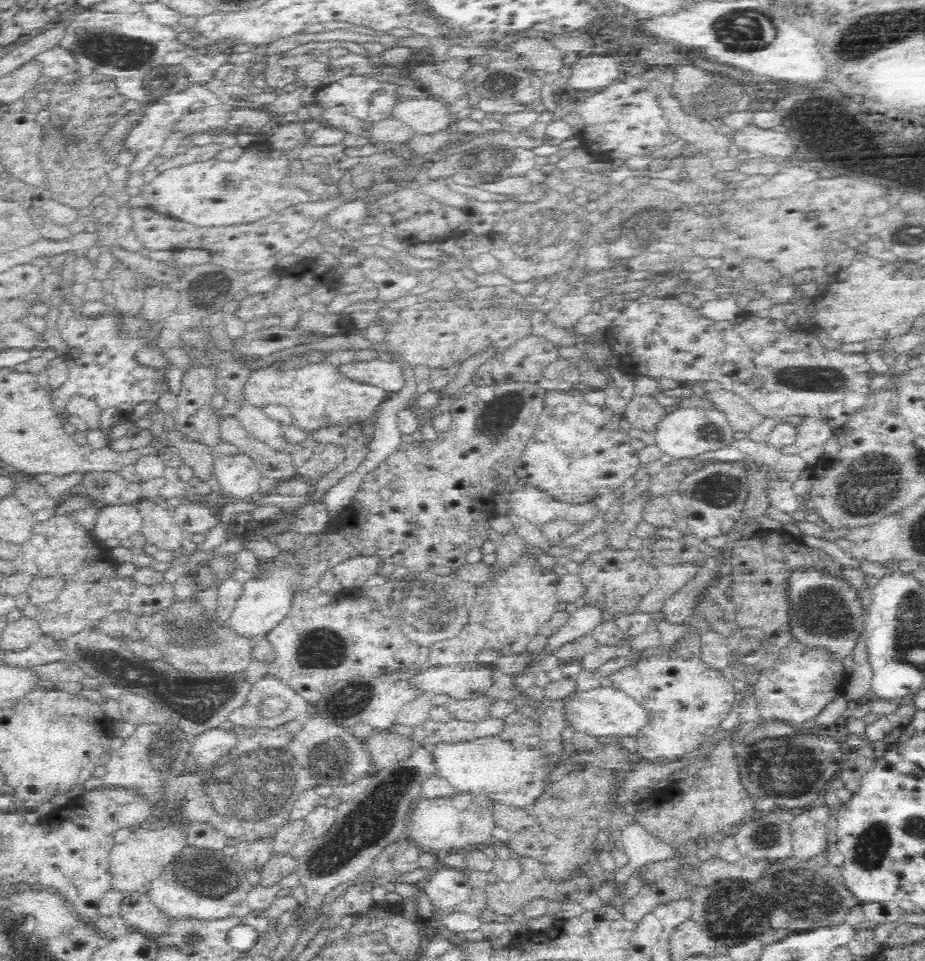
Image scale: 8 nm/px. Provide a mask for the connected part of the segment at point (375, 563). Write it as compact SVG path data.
M377 556L352 557L331 568L336 582L343 588L357 587L363 584L380 570L382 560Z

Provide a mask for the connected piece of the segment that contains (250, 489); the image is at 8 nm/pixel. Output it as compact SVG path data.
M216 454L213 470L221 490L230 496L250 500L260 490L260 472L254 461L245 454L230 457Z

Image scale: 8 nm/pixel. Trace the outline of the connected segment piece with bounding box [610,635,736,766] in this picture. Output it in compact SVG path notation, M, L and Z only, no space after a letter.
M698 635L688 636L686 642L680 642L677 655L654 651L630 666L622 666L610 676L616 690L639 699L656 718L656 722L638 736L638 753L652 766L667 765L700 749L706 740L717 736L720 724L736 706L736 693L731 682L726 680L725 668L718 670L704 664L699 646Z

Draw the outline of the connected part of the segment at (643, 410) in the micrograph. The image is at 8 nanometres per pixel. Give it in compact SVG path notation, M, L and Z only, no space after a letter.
M650 395L633 396L625 408L630 424L648 432L651 437L667 412L668 409Z

